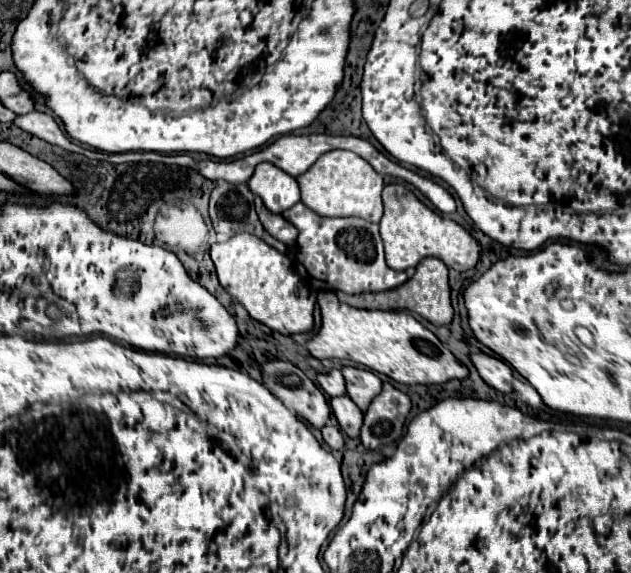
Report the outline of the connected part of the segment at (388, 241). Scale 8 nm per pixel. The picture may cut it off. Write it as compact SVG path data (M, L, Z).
M399 183L387 185L383 189L383 207L385 207L385 213L379 227L381 227L381 239L385 245L385 261L391 269L395 271L411 269L423 257L437 257L447 267L453 267L455 271L467 271L475 267L475 263L479 261L481 247L473 239L473 235L469 235L469 231L463 229L459 223L445 219L433 209L429 209L405 185L399 185Z

